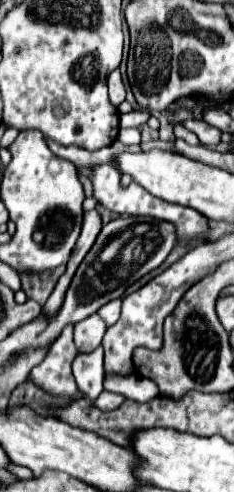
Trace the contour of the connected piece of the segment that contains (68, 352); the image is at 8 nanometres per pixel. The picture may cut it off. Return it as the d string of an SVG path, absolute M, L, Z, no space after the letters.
M67 326L63 334L53 342L47 358L31 370L31 380L51 394L73 396L77 394L75 378L71 374L71 362L77 354L73 344L73 326Z

